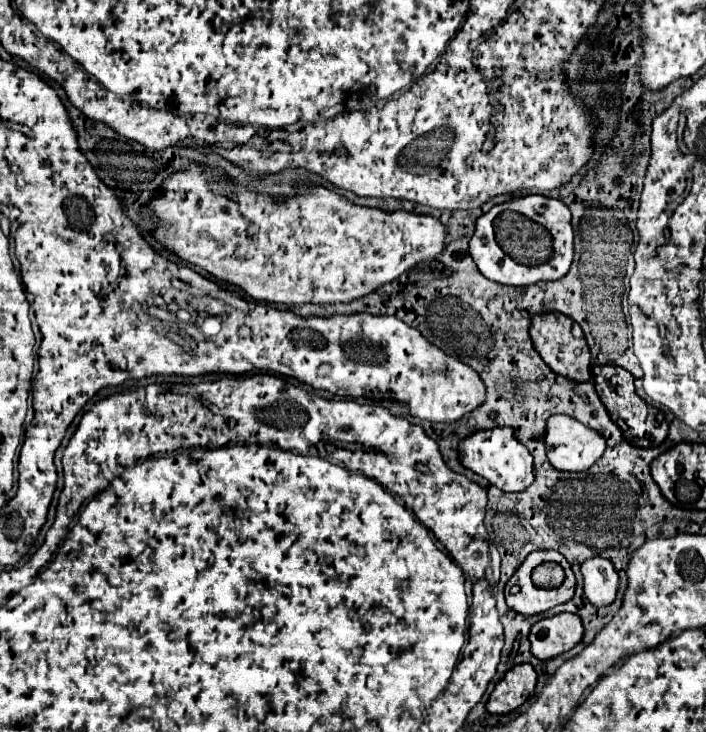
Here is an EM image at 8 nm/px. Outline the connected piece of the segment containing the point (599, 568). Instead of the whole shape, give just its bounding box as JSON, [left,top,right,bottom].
[581,556,619,606]

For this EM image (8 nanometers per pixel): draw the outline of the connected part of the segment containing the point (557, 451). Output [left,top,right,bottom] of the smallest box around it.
[545,414,605,472]

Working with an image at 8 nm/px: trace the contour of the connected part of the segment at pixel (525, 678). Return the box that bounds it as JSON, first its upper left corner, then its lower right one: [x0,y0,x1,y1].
[487,664,537,714]

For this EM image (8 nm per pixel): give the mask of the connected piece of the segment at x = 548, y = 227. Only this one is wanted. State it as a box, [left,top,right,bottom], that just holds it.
[469,194,573,286]

